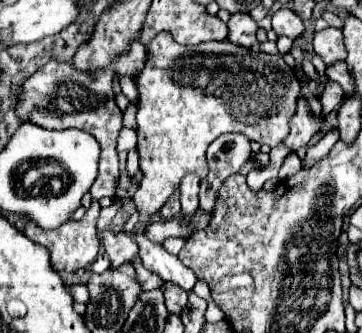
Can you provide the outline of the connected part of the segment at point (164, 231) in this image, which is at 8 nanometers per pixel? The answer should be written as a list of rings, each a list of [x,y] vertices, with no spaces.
[[[174,217],[174,219],[162,219],[154,225],[150,225],[148,229],[148,239],[156,241],[156,243],[162,243],[164,239],[168,237],[190,237],[194,233],[194,225],[182,225],[182,219],[180,217]]]

